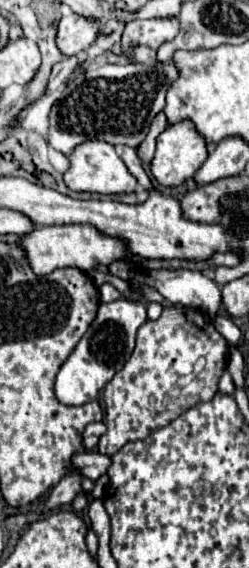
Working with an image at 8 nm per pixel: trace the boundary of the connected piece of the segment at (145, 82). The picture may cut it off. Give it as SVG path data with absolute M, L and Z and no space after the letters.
M174 62L158 64L102 64L84 74L84 80L54 106L54 122L48 126L48 144L66 154L84 140L104 140L138 148L150 130L150 114L164 110L164 96L178 78Z

